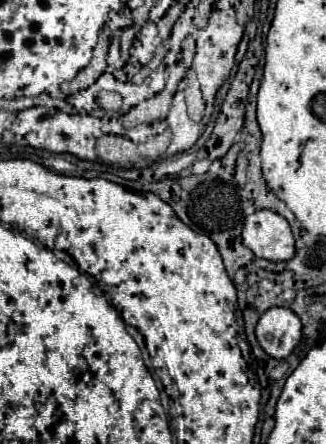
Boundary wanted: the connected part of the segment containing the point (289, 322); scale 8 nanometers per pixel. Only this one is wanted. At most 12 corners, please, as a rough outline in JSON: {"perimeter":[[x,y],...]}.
{"perimeter":[[271,307],[255,335],[269,357],[285,359],[301,339],[301,321]]}

